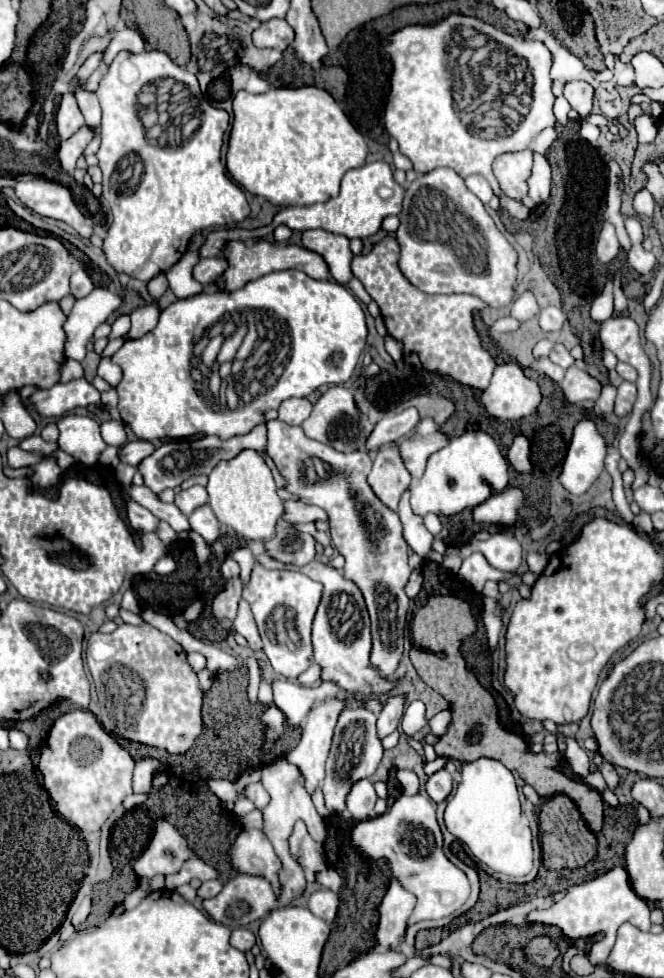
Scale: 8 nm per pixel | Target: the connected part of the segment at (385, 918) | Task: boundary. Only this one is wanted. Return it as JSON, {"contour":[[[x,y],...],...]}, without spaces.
{"contour":[[[396,878],[390,880],[390,886],[380,904],[380,920],[376,930],[376,942],[384,950],[400,950],[402,938],[416,906],[416,896],[408,892]]]}

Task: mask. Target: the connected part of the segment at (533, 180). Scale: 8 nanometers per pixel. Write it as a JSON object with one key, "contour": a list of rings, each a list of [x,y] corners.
{"contour":[[[533,154],[533,167],[528,178],[528,198],[534,204],[544,204],[550,196],[550,164],[544,154]]]}

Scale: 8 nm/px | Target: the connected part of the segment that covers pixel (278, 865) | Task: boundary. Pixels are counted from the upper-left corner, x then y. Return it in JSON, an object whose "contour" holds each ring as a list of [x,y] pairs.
{"contour":[[[244,828],[230,846],[230,860],[232,868],[238,874],[252,874],[266,878],[272,884],[274,894],[280,896],[282,862],[264,832],[256,828]]]}

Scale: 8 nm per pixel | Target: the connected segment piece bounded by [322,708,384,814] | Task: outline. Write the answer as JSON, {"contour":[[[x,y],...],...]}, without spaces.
{"contour":[[[346,708],[336,724],[334,730],[334,740],[332,740],[332,748],[330,748],[330,756],[326,762],[326,778],[322,784],[322,792],[326,798],[326,808],[330,812],[340,814],[346,806],[344,806],[344,798],[350,790],[350,786],[360,780],[360,778],[370,778],[382,758],[382,740],[378,738],[378,730],[376,730],[376,714],[372,714],[370,710],[364,708]]]}

